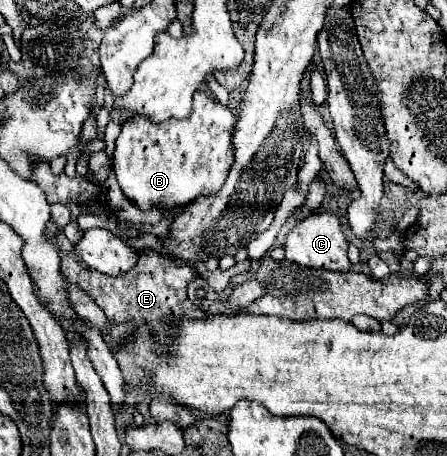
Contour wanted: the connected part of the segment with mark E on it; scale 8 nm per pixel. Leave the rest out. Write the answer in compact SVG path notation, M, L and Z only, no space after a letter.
M151 249L139 255L139 261L135 269L129 269L123 273L123 277L109 277L105 273L99 273L95 269L83 267L73 257L65 255L61 259L61 273L75 285L79 285L83 291L91 295L91 299L103 309L109 321L113 323L133 323L133 327L139 327L141 323L149 323L153 331L157 333L159 341L165 341L167 337L167 317L189 317L189 319L205 319L207 315L187 297L187 283L197 277L197 273L191 267L177 265L173 259L163 257Z

